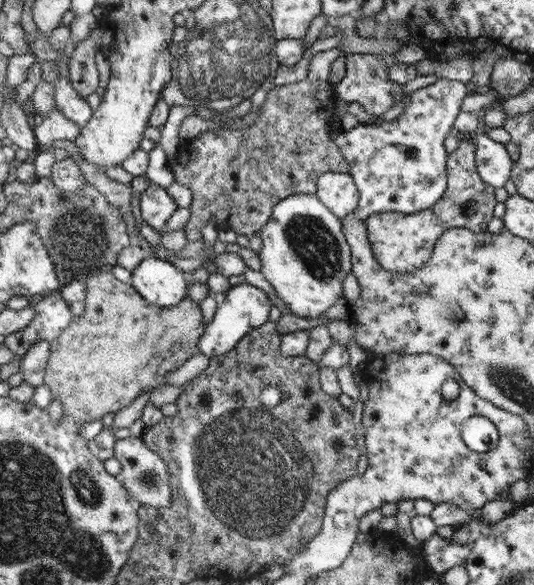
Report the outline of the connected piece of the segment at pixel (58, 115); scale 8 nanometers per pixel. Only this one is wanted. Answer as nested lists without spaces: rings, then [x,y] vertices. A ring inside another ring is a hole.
[[[57,108],[52,109],[49,115],[43,118],[41,124],[36,126],[37,142],[40,148],[52,146],[55,139],[69,139],[75,141],[79,135],[80,127],[67,119]]]

